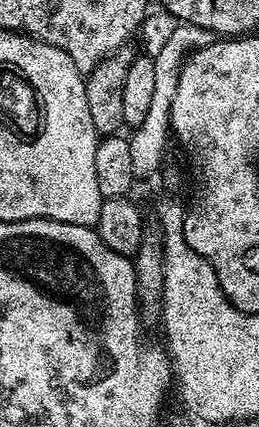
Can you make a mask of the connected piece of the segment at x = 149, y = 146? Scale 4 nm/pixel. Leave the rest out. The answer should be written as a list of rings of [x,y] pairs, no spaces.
[[[184,24],[174,25],[174,30],[165,38],[165,43],[158,48],[157,54],[152,55],[155,64],[155,89],[151,99],[150,110],[147,111],[143,124],[134,127],[130,133],[129,147],[131,148],[132,172],[136,179],[147,178],[153,175],[157,169],[160,171],[166,165],[165,145],[171,142],[171,127],[169,117],[171,116],[171,100],[175,96],[175,88],[179,82],[181,65],[194,50],[202,50],[211,45],[215,36],[209,30],[198,26],[186,26]]]

